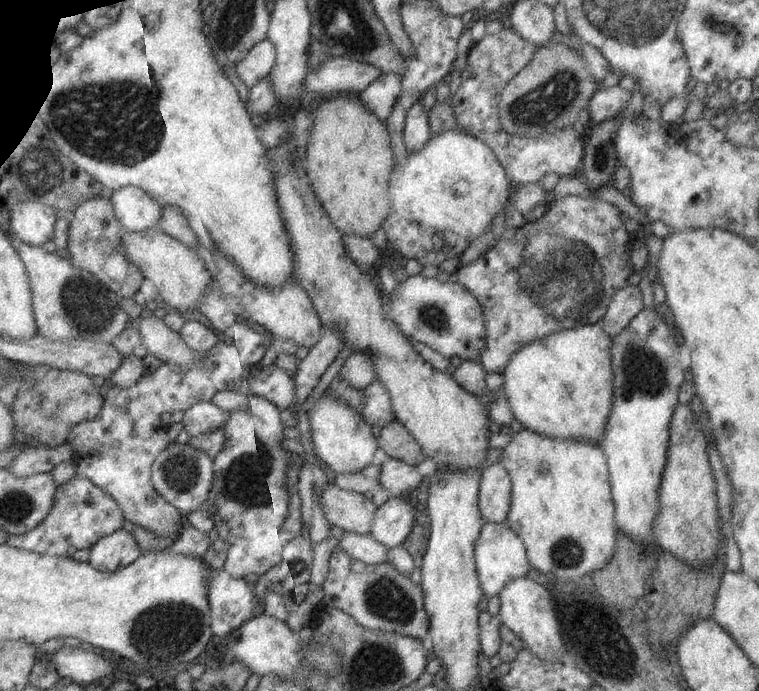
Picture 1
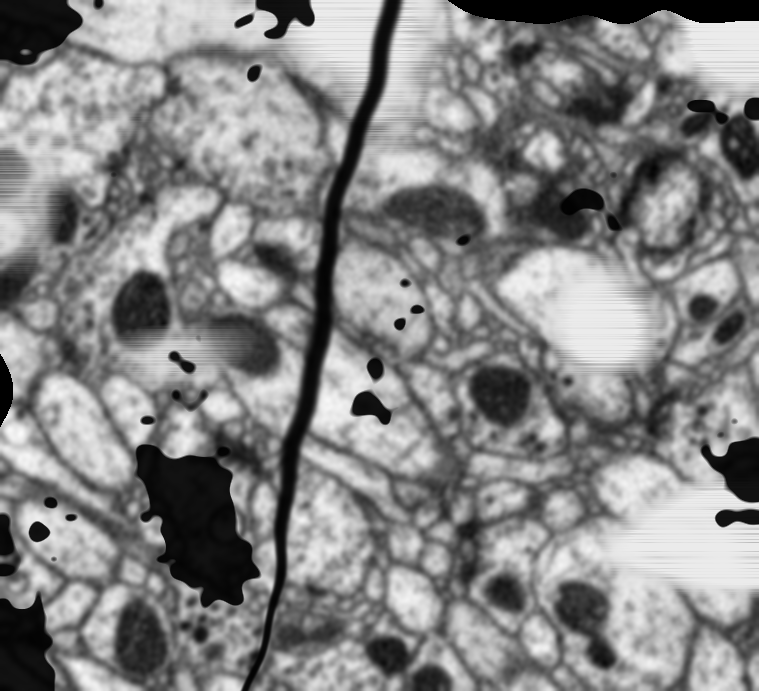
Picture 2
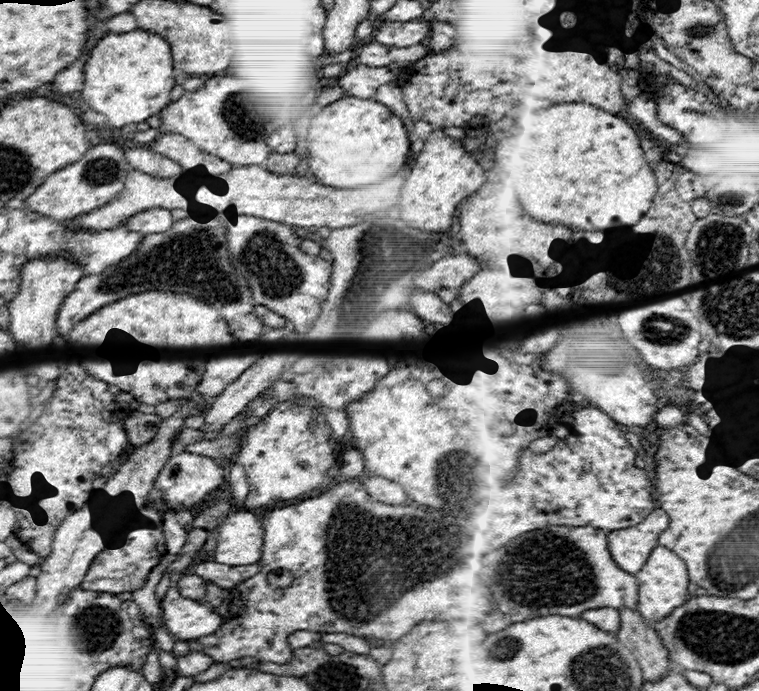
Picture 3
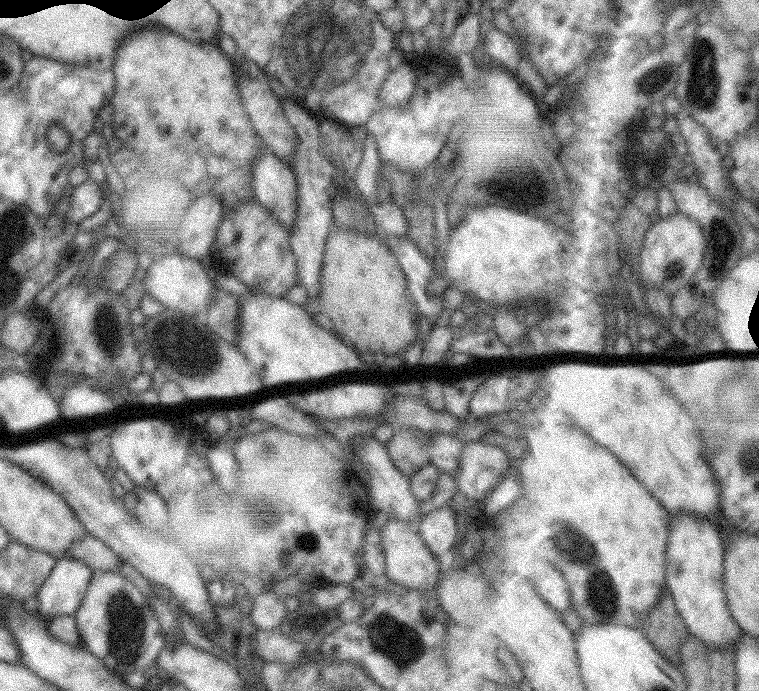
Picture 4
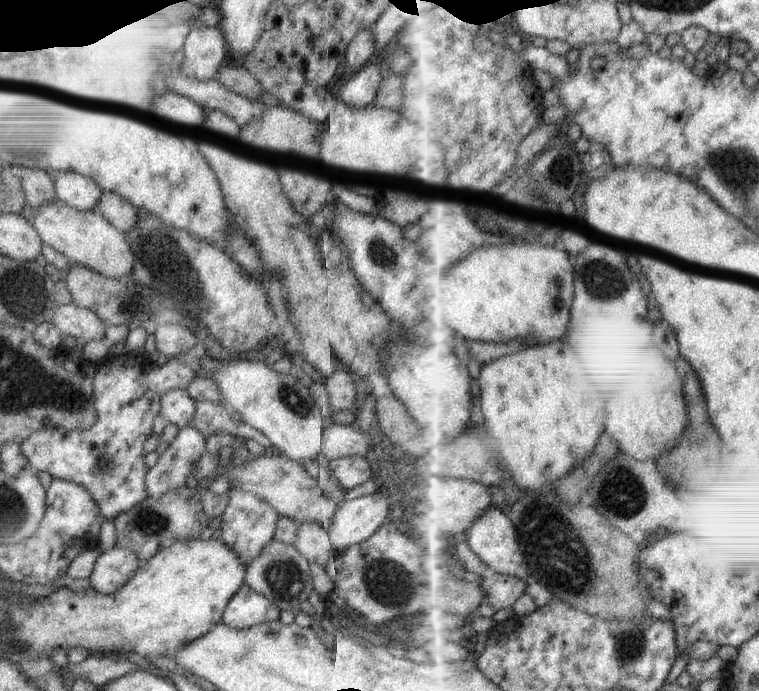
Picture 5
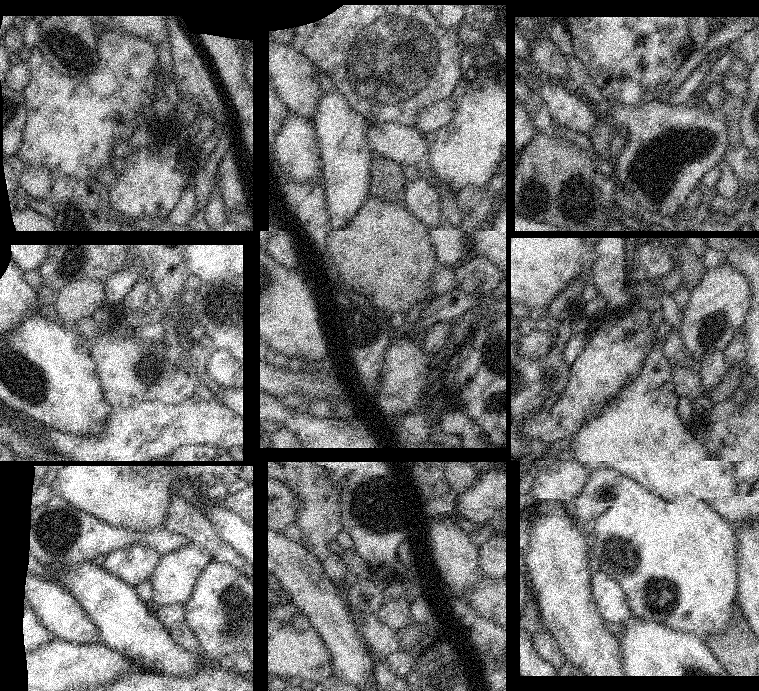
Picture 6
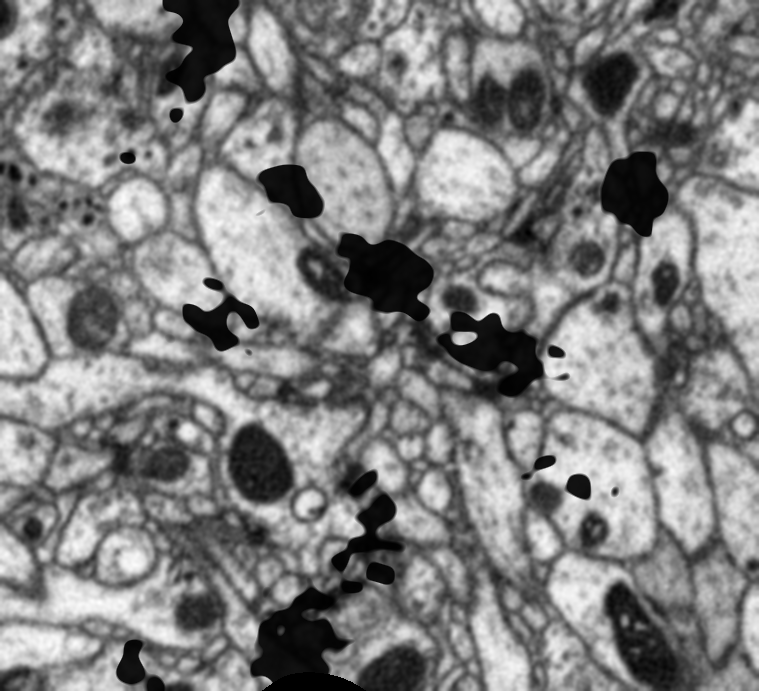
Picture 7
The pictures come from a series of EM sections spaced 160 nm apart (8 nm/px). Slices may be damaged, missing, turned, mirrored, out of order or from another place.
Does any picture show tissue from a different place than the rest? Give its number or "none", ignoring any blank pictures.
3

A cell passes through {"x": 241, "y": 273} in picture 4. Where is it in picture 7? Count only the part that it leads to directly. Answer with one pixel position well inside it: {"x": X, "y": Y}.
{"x": 260, "y": 146}

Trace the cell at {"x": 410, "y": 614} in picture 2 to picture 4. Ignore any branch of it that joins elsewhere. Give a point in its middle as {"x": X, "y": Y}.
{"x": 407, "y": 561}

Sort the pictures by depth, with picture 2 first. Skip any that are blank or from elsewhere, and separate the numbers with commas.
2, 4, 6, 7, 1, 5

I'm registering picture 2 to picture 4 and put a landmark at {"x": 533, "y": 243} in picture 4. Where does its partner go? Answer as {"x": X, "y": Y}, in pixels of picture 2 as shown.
{"x": 554, "y": 267}

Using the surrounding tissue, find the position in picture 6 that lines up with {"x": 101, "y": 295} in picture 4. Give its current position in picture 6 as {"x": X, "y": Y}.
{"x": 165, "y": 269}

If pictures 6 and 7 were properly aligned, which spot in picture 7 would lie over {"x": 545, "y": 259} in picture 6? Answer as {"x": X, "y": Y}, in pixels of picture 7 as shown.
{"x": 506, "y": 191}

